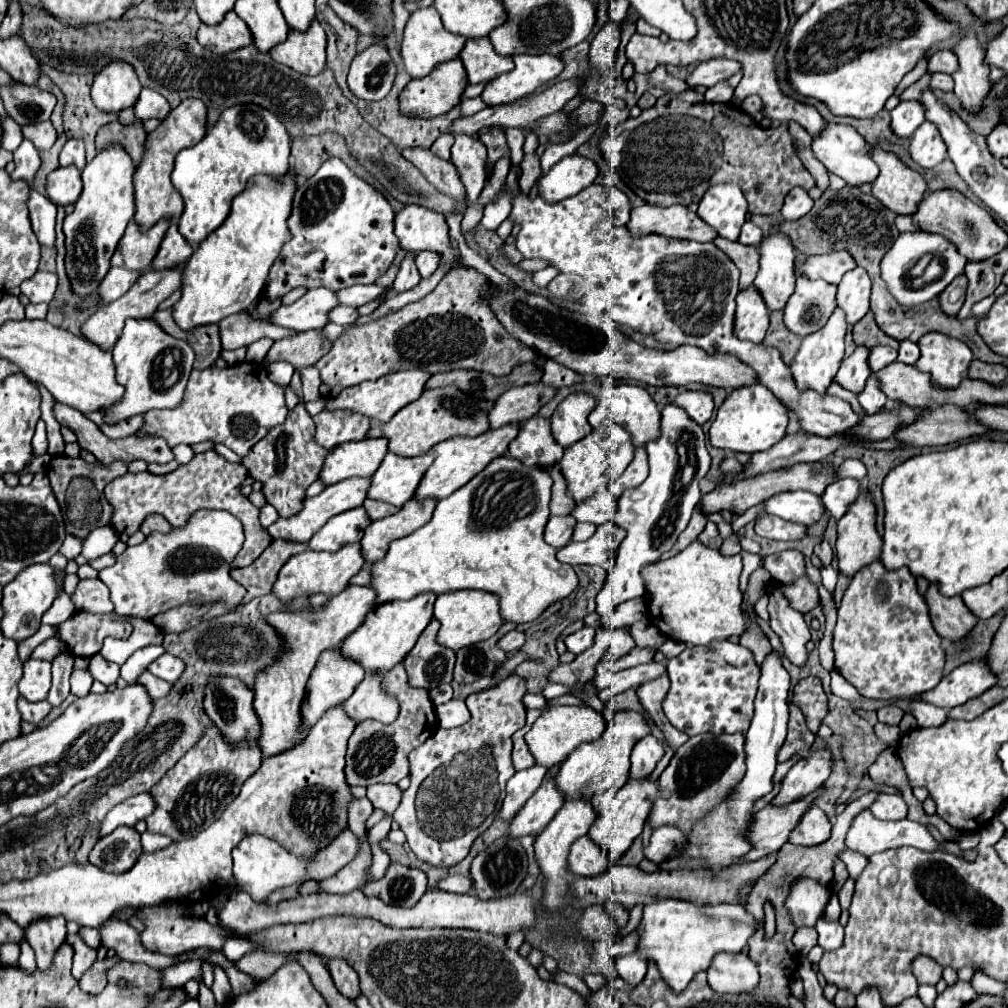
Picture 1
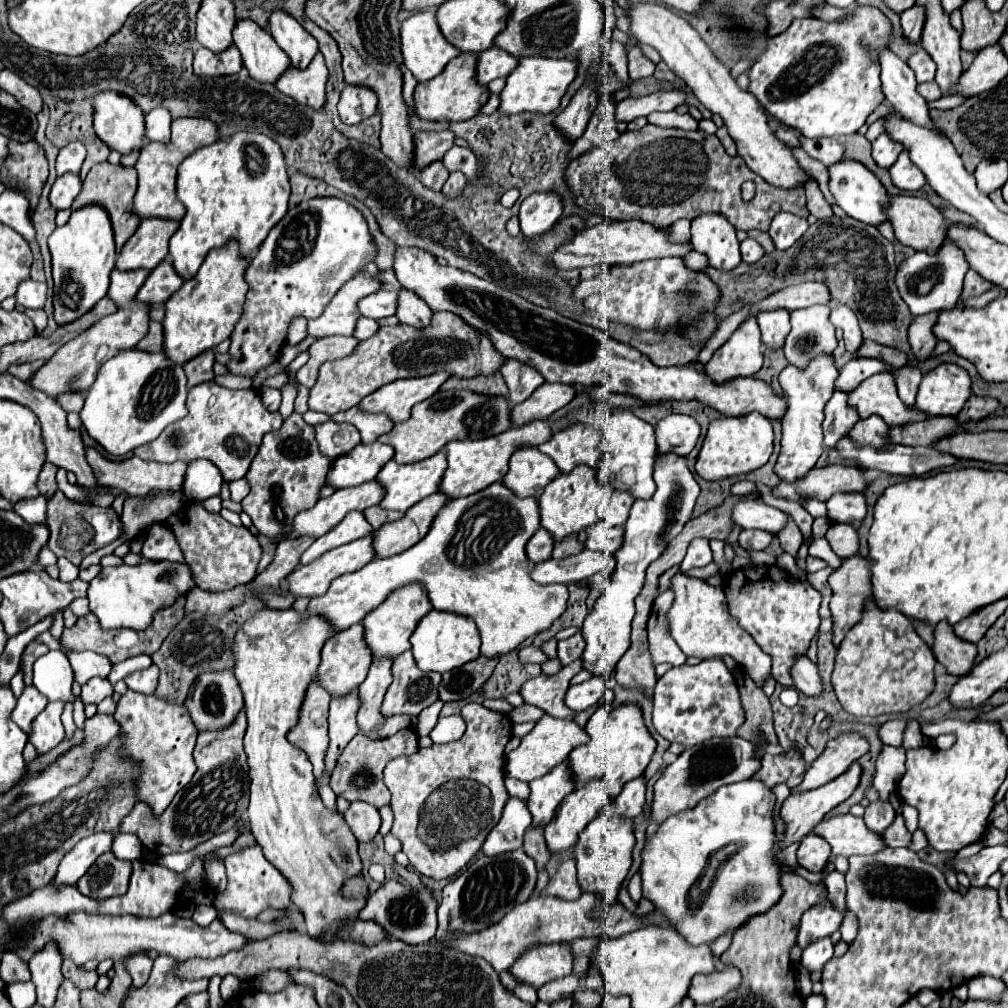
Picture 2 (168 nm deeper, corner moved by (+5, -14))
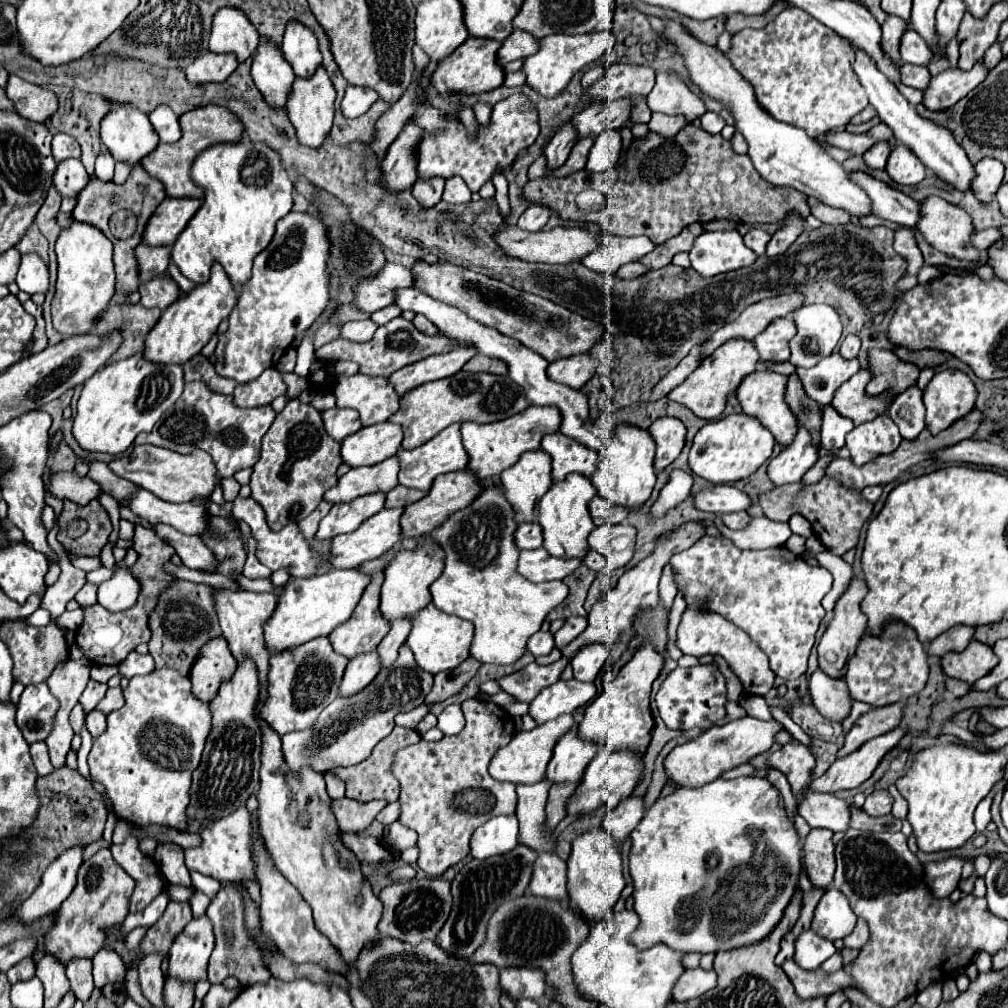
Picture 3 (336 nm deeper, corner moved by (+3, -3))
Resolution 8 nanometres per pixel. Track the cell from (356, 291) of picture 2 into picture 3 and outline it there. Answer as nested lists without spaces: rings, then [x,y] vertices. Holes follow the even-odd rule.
[[[388,262],[378,276],[374,276],[372,280],[362,280],[358,284],[358,288],[354,290],[356,292],[354,306],[358,306],[364,312],[382,310],[394,302],[396,290],[412,286],[414,286],[412,270]]]

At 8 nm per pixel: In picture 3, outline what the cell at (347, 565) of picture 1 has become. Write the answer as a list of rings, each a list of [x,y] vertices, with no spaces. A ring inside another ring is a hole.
[[[384,508],[382,512],[374,514],[366,524],[360,524],[354,532],[338,534],[332,540],[332,566],[334,568],[356,568],[358,564],[384,556],[394,544],[400,540],[400,516],[404,514],[404,508]]]

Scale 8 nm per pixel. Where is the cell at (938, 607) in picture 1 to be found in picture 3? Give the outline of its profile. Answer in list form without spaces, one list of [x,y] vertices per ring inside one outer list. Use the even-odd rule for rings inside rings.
[[[972,640],[968,648],[960,654],[946,654],[942,658],[942,668],[944,674],[968,684],[974,684],[992,668],[998,664],[998,656],[992,652],[990,646]]]

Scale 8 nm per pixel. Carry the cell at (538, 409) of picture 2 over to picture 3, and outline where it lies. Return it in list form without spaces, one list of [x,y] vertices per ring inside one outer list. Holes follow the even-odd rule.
[[[576,354],[570,358],[554,360],[548,366],[548,376],[554,382],[566,384],[570,388],[582,388],[596,372],[598,360],[592,354]]]

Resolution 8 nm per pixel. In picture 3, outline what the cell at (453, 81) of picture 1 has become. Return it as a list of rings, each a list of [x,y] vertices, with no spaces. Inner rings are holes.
[[[466,38],[446,60],[440,60],[438,68],[432,74],[432,88],[440,94],[460,92],[460,94],[482,94],[502,86],[504,68],[494,60],[502,44],[490,38]]]

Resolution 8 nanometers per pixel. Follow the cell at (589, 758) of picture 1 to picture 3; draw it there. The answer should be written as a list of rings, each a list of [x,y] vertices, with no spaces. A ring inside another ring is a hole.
[[[644,642],[636,648],[634,656],[622,666],[618,676],[603,685],[602,692],[592,700],[584,712],[584,720],[578,726],[578,734],[586,740],[594,740],[606,750],[634,750],[644,752],[650,744],[650,732],[654,726],[650,714],[650,688],[664,668],[664,656],[660,656],[652,642]]]

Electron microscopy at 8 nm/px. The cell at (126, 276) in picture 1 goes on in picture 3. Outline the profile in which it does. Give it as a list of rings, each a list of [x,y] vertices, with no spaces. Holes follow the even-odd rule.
[[[140,244],[136,248],[136,258],[140,264],[140,280],[148,282],[156,276],[166,274],[168,262],[170,262],[170,246],[146,246]]]

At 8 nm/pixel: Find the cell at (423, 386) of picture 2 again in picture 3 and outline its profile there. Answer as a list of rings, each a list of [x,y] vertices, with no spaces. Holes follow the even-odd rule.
[[[456,346],[454,350],[434,354],[430,358],[424,358],[424,360],[410,364],[410,366],[404,366],[402,370],[398,370],[390,376],[390,382],[394,384],[394,388],[402,396],[420,384],[454,376],[456,372],[462,370],[462,366],[472,356],[476,356],[476,352],[478,350],[474,346]]]

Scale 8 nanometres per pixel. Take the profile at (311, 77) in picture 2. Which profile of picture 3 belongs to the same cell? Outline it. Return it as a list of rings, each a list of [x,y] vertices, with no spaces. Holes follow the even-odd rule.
[[[318,68],[318,72],[308,78],[308,80],[300,80],[296,78],[292,92],[290,92],[290,100],[288,100],[288,118],[294,124],[296,130],[296,138],[302,146],[308,148],[320,148],[320,144],[326,140],[326,136],[332,130],[332,120],[334,120],[334,100],[336,100],[336,90],[326,74],[324,68]]]

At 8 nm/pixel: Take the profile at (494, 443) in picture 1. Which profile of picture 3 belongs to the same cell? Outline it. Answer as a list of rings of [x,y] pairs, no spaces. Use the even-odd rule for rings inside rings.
[[[528,406],[524,412],[518,412],[502,422],[492,422],[492,424],[464,422],[462,424],[462,438],[464,438],[464,448],[470,454],[468,468],[476,476],[480,476],[482,482],[492,480],[502,470],[516,464],[524,452],[538,450],[542,436],[558,432],[560,424],[562,424],[562,416],[560,416],[558,408],[542,408],[542,406]]]

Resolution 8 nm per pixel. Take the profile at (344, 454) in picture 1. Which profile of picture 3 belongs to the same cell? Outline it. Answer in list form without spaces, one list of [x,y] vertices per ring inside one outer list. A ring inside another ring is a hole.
[[[382,422],[360,428],[342,442],[342,460],[348,466],[374,466],[394,456],[402,442],[402,426]]]

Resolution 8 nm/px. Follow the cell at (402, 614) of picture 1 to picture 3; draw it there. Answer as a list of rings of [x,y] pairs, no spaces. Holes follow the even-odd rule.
[[[404,538],[400,542],[400,550],[390,560],[386,568],[386,580],[382,584],[382,596],[380,596],[380,610],[386,620],[396,618],[412,618],[418,610],[422,610],[432,598],[430,598],[430,584],[438,580],[444,568],[444,552],[434,544],[432,540],[416,540],[416,538]]]

